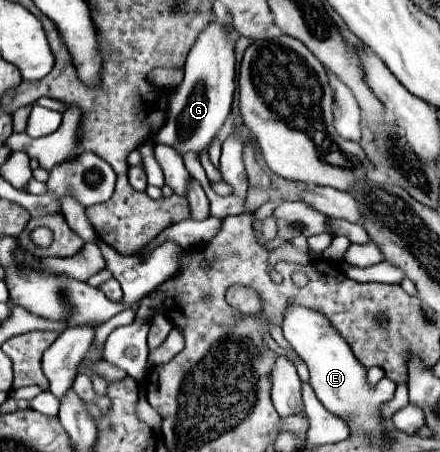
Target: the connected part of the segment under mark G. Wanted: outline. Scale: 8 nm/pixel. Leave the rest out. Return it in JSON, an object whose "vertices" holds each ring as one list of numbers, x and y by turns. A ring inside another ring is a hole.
{"vertices":[[212,19,194,47,188,53,184,65,184,79,176,87,174,95,168,101,168,117,164,127,158,131,158,143,172,145,178,153,194,151,200,153,208,149,210,141,218,135,222,123,226,121,232,105,232,95,236,89,236,59,234,45,238,41,238,33,232,25,224,25,218,19],[234,71,234,75,232,75]]}

